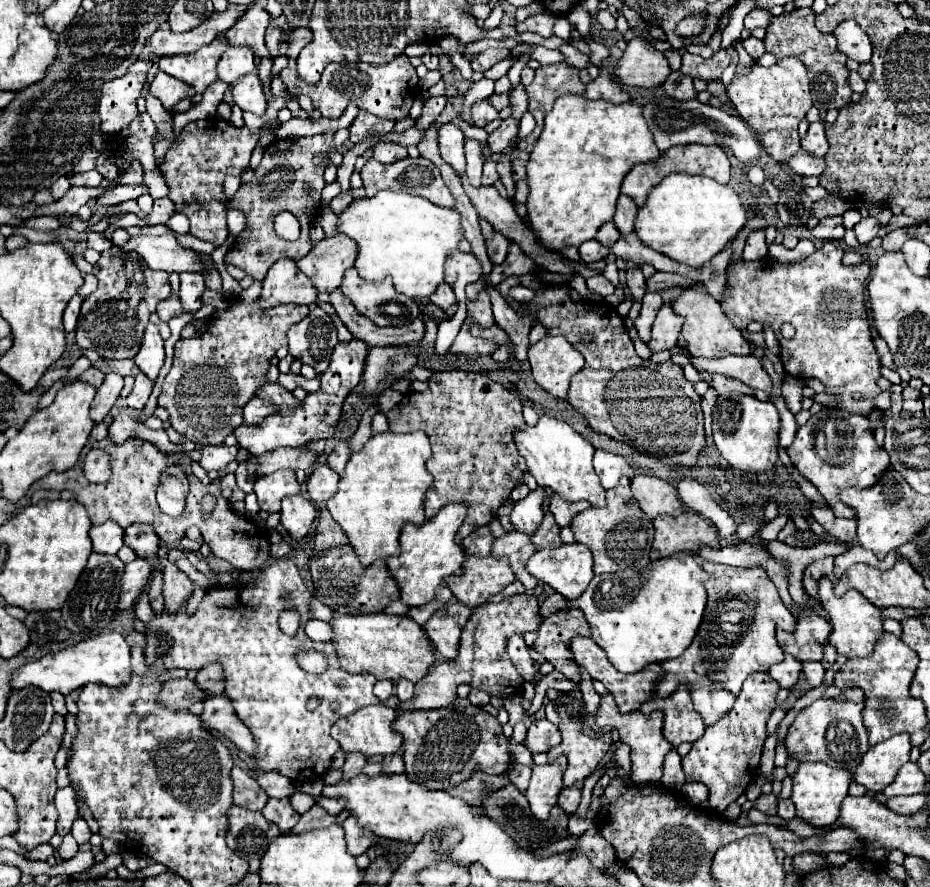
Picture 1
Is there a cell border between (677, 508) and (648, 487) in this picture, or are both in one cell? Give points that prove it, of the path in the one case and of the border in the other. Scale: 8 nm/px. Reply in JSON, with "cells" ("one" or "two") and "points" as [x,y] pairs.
{"cells":"one","points":[[660,505]]}

